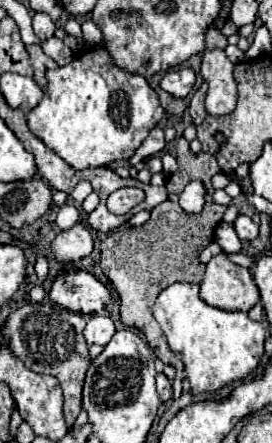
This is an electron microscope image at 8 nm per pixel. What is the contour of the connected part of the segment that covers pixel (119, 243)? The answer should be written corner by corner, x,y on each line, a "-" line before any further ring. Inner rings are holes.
182,137
176,145
176,153
178,153
176,155
178,171
172,173
166,181
168,199
152,209
150,219
144,225
140,225
140,227
126,225
126,227
120,227
118,231
114,231
112,235
108,235
100,245
100,267
102,267
104,275
108,277
108,281
112,283
112,287
116,289
116,293
120,295
120,321
126,327
140,329
144,333
150,349
154,351
154,355
162,363
174,365
178,371
182,371
182,363
170,351
166,337
152,315
152,305
154,305
156,297
160,295
160,291
164,291
170,283
176,283
176,281
200,283
202,281
206,267
198,263
198,255
214,239
214,229
222,221
226,207
214,205
212,199
214,188
211,179
220,171
216,157
208,155
208,153
194,155
188,149
188,141
-
194,179
203,182
207,189
206,209
202,209
198,215
186,213
178,205
178,193

